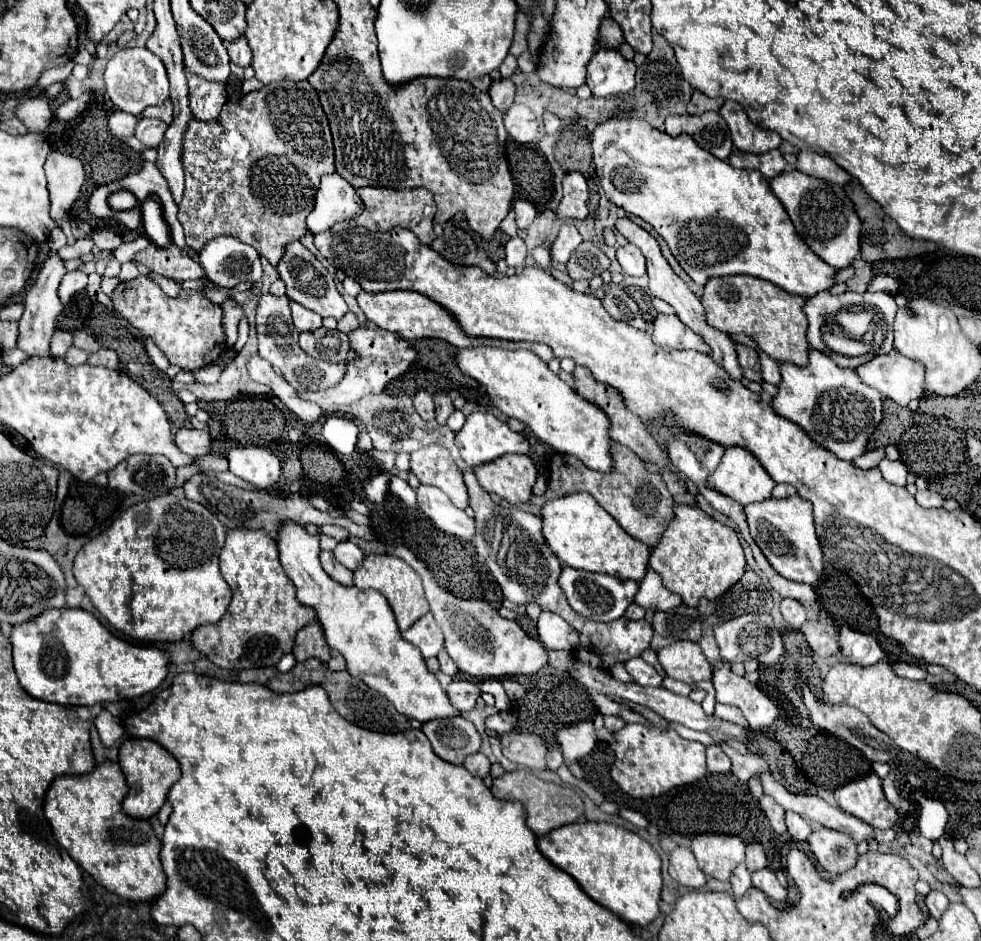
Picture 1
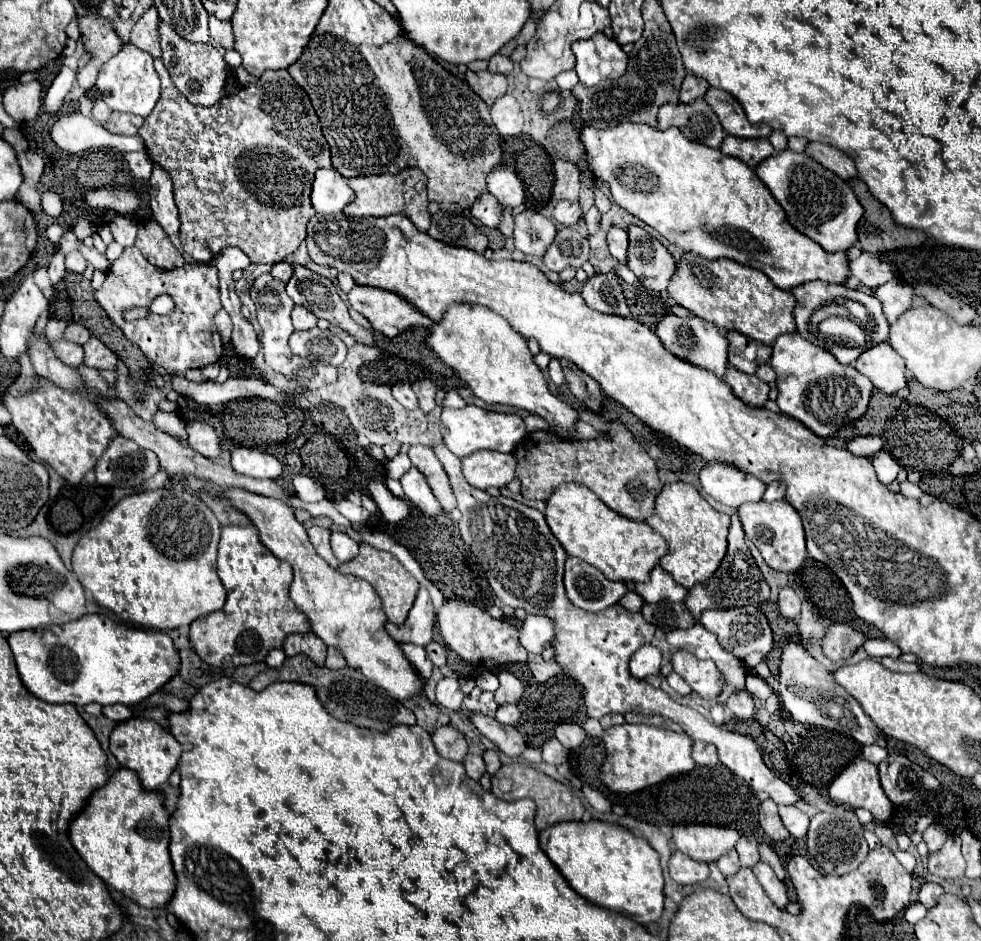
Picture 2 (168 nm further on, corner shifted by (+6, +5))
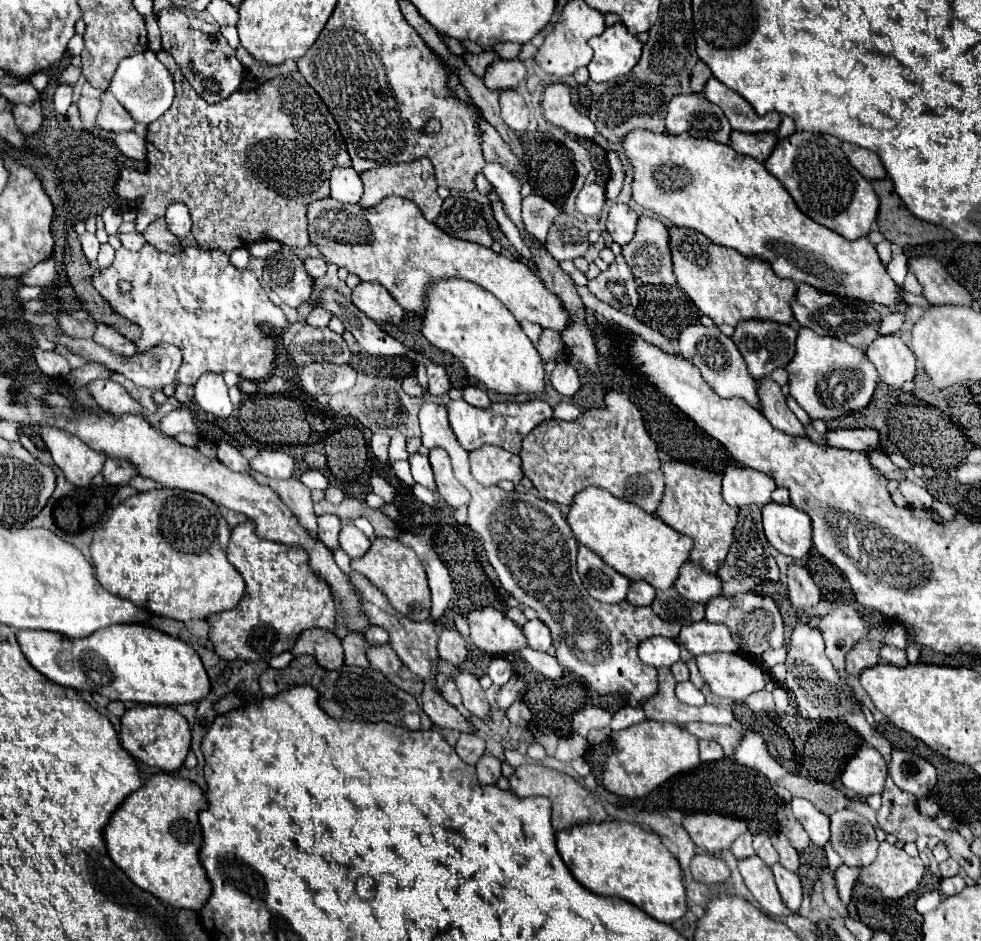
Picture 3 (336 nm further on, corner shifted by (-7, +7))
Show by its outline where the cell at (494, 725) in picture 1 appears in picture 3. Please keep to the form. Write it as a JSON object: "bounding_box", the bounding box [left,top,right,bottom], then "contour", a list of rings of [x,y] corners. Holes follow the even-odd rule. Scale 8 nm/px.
{"bounding_box":[506,702,532,726],"contour":[[[514,702],[514,704],[508,708],[506,716],[508,716],[508,720],[510,720],[512,724],[516,724],[516,726],[526,726],[528,720],[532,718],[532,714],[530,714],[530,710],[528,710],[528,706],[526,706],[524,702]]]}

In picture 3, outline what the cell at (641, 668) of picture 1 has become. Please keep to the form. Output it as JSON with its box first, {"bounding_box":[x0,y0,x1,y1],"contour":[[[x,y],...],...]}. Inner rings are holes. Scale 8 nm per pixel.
{"bounding_box":[638,636,680,668],"contour":[[[652,636],[648,640],[644,640],[638,648],[640,660],[662,668],[662,666],[672,666],[674,662],[680,660],[680,648],[676,644],[676,640],[670,638],[662,638],[662,636]]]}

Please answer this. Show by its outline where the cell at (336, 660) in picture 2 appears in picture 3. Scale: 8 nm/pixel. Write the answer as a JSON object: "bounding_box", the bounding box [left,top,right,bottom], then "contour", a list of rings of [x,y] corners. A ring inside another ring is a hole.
{"bounding_box":[342,634,370,668],"contour":[[[348,634],[342,640],[344,646],[344,654],[346,654],[346,664],[348,666],[360,666],[360,668],[368,668],[370,662],[366,658],[366,650],[368,650],[368,642],[360,636],[360,634]]]}

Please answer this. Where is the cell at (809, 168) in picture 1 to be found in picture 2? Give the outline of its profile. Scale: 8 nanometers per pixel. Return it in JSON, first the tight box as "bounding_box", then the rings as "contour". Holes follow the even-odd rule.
{"bounding_box":[805,142,857,180],"contour":[[[809,142],[807,148],[805,148],[805,154],[811,156],[813,160],[817,160],[819,164],[823,164],[827,170],[835,172],[843,180],[857,176],[853,160],[833,146],[827,146],[827,144],[821,144],[821,142]]]}

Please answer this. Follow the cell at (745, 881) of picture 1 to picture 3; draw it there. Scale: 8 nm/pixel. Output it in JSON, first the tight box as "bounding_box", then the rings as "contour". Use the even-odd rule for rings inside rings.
{"bounding_box":[730,832,754,858],"contour":[[[746,832],[746,834],[742,834],[740,838],[736,838],[734,844],[730,846],[730,850],[732,850],[732,854],[734,854],[736,858],[748,858],[748,856],[752,856],[752,854],[754,854],[752,834]]]}

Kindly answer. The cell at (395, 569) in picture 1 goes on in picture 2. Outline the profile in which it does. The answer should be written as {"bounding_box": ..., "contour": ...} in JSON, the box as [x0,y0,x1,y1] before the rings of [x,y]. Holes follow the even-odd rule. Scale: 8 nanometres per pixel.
{"bounding_box":[339,542,419,624],"contour":[[[363,542],[359,546],[359,554],[351,562],[341,564],[339,572],[341,574],[353,574],[357,578],[367,580],[371,586],[375,586],[375,590],[379,592],[379,596],[383,600],[383,610],[385,610],[389,622],[393,622],[393,624],[403,624],[405,622],[405,618],[407,618],[415,598],[417,598],[419,582],[401,566],[401,562],[391,552],[377,550],[377,548],[373,548],[373,546]]]}

